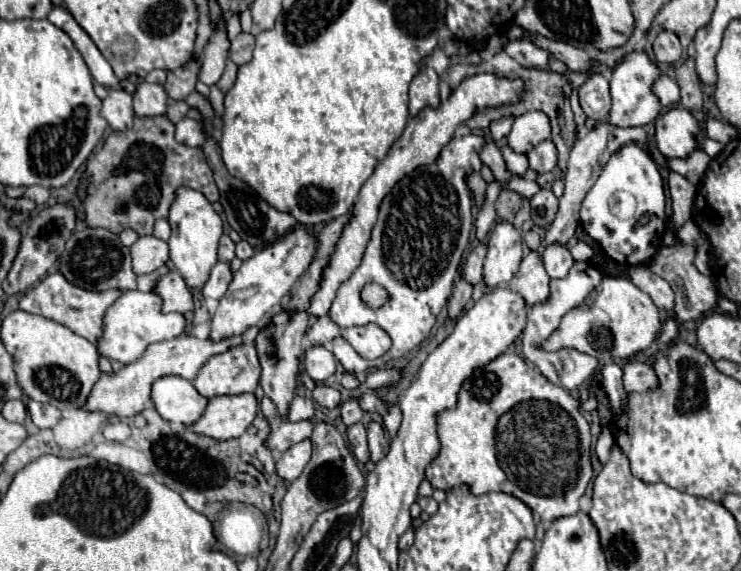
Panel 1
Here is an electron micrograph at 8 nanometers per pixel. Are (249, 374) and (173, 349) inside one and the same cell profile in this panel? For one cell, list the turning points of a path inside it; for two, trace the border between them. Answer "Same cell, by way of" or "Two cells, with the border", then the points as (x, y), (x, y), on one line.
Two cells, with the border (197, 376), (199, 370), (213, 356), (222, 354), (229, 350), (229, 348), (241, 344)

